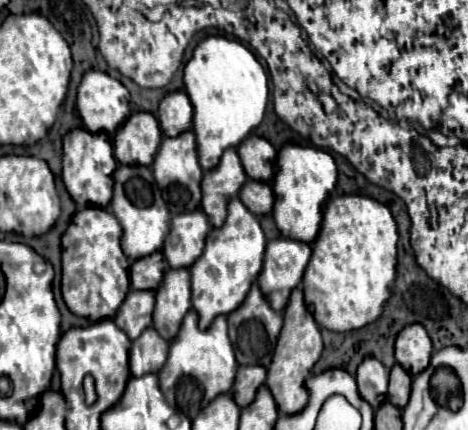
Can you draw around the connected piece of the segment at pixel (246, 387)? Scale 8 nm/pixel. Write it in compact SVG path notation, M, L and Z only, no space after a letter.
M246 365L240 367L236 373L236 381L232 387L232 397L238 403L238 407L246 407L250 405L250 401L254 401L260 385L266 381L266 369L260 365Z

